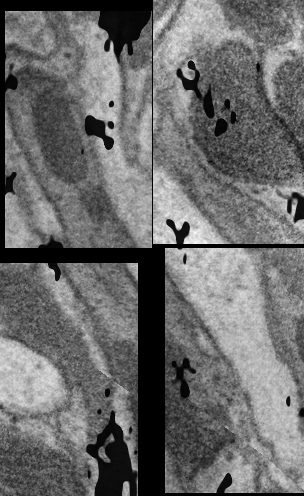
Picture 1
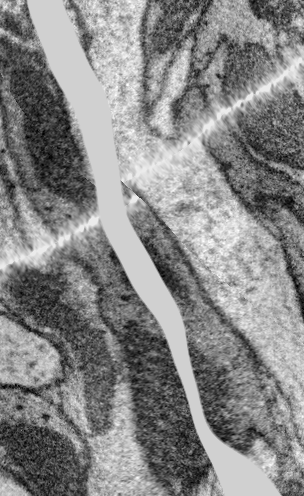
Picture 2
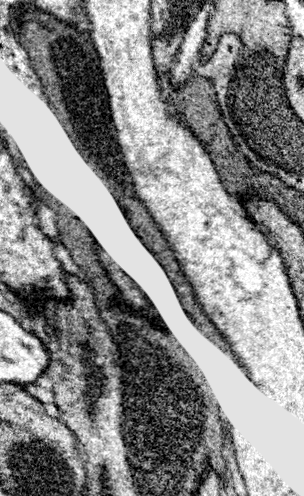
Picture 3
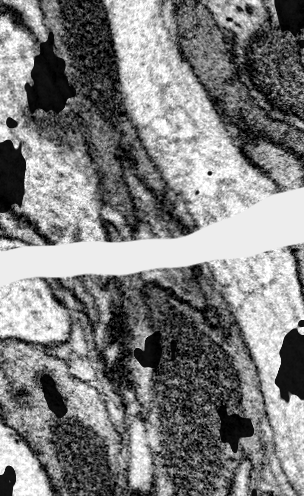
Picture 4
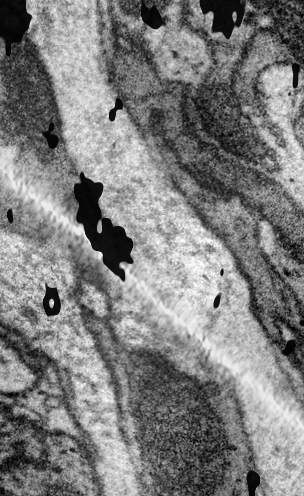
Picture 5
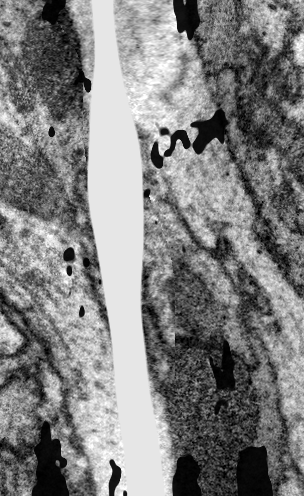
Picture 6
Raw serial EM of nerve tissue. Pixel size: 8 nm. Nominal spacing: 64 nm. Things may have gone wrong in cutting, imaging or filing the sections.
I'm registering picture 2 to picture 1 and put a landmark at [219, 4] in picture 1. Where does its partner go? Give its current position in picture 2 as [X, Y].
[242, 6]

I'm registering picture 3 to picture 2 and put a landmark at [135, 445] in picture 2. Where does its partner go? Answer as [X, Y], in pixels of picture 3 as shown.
[124, 448]

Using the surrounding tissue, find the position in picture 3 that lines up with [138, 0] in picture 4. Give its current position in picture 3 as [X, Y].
[129, 40]

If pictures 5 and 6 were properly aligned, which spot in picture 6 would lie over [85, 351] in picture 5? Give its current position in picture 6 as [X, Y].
[87, 321]

